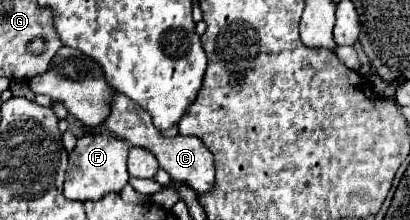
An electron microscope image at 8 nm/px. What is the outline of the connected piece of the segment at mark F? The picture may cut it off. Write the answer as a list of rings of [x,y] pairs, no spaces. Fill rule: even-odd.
[[[85,134],[69,154],[69,170],[65,176],[63,194],[69,200],[101,200],[109,192],[121,192],[129,182],[127,154],[129,144],[123,138],[109,134]]]

